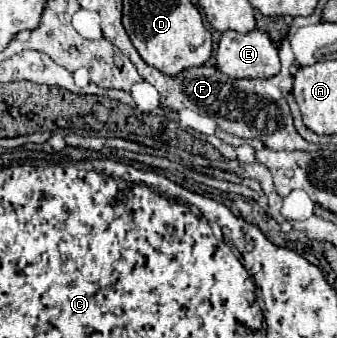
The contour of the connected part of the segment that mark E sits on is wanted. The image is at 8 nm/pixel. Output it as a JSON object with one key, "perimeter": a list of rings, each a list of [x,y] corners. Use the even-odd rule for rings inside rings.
{"perimeter":[[[259,29],[249,33],[225,31],[219,39],[215,59],[225,75],[241,79],[267,79],[281,69],[277,47]]]}

